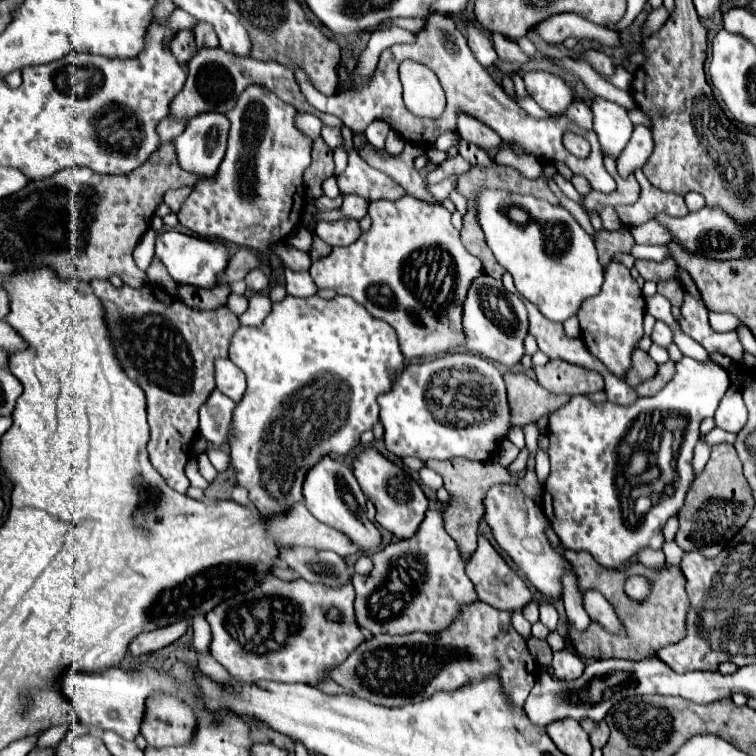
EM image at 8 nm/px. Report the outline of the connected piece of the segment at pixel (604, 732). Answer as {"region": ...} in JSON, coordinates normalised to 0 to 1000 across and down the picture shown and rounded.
{"region":[[[770,951],[767,959],[770,959],[772,967],[778,970],[783,988],[794,988],[794,991],[796,991],[796,988],[802,985],[802,980],[804,980],[804,959],[802,959],[799,954],[788,956],[788,954],[783,954],[783,951]]]}

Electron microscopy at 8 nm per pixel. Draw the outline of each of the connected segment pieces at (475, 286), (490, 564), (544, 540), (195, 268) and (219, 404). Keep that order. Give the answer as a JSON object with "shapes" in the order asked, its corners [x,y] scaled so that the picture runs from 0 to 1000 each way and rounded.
{"shapes":[[[[635,364],[624,372],[624,380],[619,382],[619,390],[614,396],[611,433],[614,433],[614,446],[616,446],[616,462],[622,467],[632,467],[669,485],[680,485],[693,470],[690,451],[698,440],[696,406],[683,390],[667,382],[661,369]]],[[[632,710],[632,724],[616,747],[616,758],[630,776],[632,792],[656,806],[664,803],[664,808],[690,808],[704,795],[704,784],[698,774],[669,747],[669,742],[659,734],[659,729],[640,710]]],[[[653,642],[640,660],[640,689],[651,700],[656,718],[677,737],[677,742],[696,758],[696,766],[728,795],[743,792],[743,763],[757,753],[743,731],[730,726],[722,700],[725,687],[720,676],[698,660],[680,642]]],[[[222,303],[206,313],[206,340],[220,351],[225,366],[233,374],[254,377],[265,382],[280,382],[291,374],[291,364],[304,343],[304,329],[294,319],[280,319],[259,311],[246,311],[233,303]]],[[[288,515],[265,538],[265,573],[286,591],[299,589],[307,578],[307,544],[312,533]]]]}

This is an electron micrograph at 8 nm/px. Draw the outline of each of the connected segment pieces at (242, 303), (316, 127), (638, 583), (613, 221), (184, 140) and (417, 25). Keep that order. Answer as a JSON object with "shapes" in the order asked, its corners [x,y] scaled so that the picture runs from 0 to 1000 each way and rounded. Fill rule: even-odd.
{"shapes":[[[[304,390],[299,406],[302,406],[310,417],[320,417],[320,414],[325,411],[325,406],[328,406],[328,396],[325,396],[323,390]]],[[[397,149],[392,155],[392,165],[397,168],[399,176],[407,179],[413,185],[414,180],[423,180],[425,171],[429,168],[426,157],[418,155],[418,152],[410,152],[410,149]]],[[[839,761],[839,763],[833,763],[833,766],[828,769],[825,782],[828,782],[828,787],[833,787],[836,792],[849,795],[849,792],[857,787],[857,782],[860,782],[860,769],[857,769],[854,763]]],[[[808,272],[796,275],[792,280],[792,287],[802,304],[812,306],[823,300],[823,295],[813,276]]],[[[272,147],[272,149],[265,149],[265,152],[254,155],[249,160],[243,176],[230,187],[235,213],[238,213],[241,224],[262,229],[262,231],[270,231],[270,234],[280,234],[288,226],[288,218],[296,210],[299,189],[302,189],[302,173],[304,173],[302,155],[291,152],[288,147]]],[[[519,25],[519,28],[513,28],[516,33],[526,33],[526,36],[532,36],[532,38],[540,38],[540,41],[545,41],[545,44],[553,44],[558,36],[561,36],[561,30],[563,30],[563,25]]]]}

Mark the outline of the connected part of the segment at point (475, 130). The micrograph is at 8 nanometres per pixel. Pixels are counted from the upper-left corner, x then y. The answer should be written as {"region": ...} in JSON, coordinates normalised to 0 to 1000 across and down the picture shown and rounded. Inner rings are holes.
{"region":[[[619,152],[606,155],[606,176],[608,176],[608,184],[624,192],[632,192],[635,197],[643,197],[643,200],[653,200],[664,194],[664,184],[661,179],[656,179],[656,173],[651,173],[648,168],[643,168],[640,163]]]}

